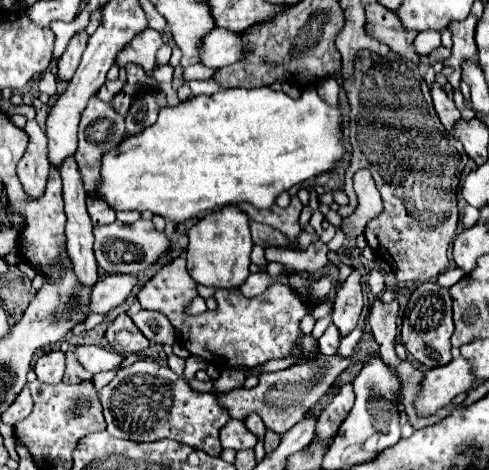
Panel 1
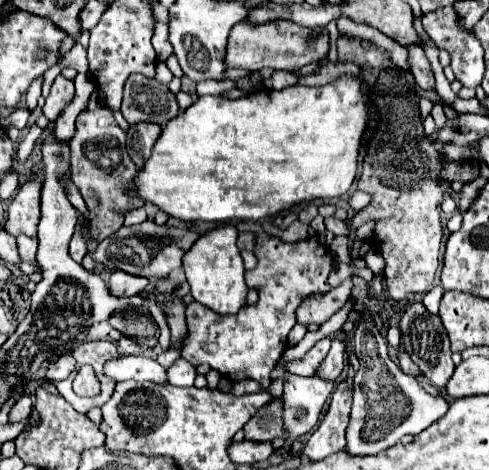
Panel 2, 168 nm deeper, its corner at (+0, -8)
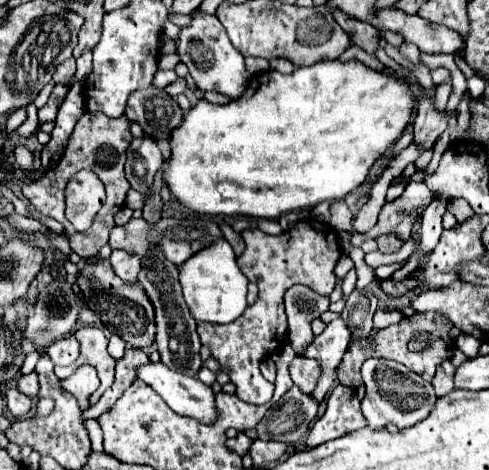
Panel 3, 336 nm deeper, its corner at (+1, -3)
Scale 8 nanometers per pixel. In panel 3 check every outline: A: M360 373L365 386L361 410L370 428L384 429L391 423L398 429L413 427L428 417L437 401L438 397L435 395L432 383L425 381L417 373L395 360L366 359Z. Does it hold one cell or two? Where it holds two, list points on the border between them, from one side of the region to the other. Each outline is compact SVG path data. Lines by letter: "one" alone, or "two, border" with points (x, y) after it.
A: one

